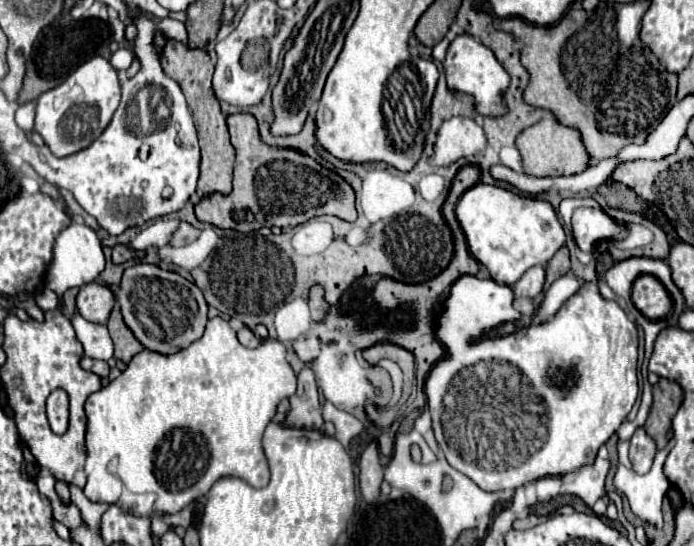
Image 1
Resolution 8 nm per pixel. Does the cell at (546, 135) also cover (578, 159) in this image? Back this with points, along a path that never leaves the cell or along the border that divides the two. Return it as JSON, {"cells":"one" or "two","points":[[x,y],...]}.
{"cells":"one","points":[[561,148]]}

